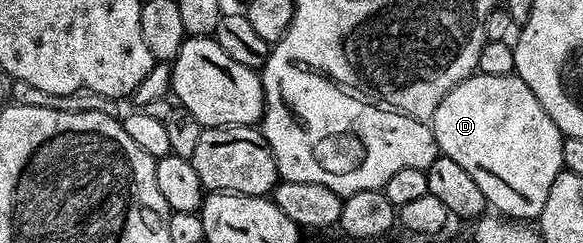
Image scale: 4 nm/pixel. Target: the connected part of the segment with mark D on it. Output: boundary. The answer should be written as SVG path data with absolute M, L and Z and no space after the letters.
M476 72L445 94L429 120L440 154L453 159L453 163L461 163L461 167L465 167L465 171L473 175L473 183L481 187L488 206L492 210L495 208L496 214L507 219L518 219L523 223L538 219L545 207L545 199L549 199L553 183L564 172L561 151L565 138L557 123L549 119L545 107L541 107L537 95L529 91L529 87L518 75Z

